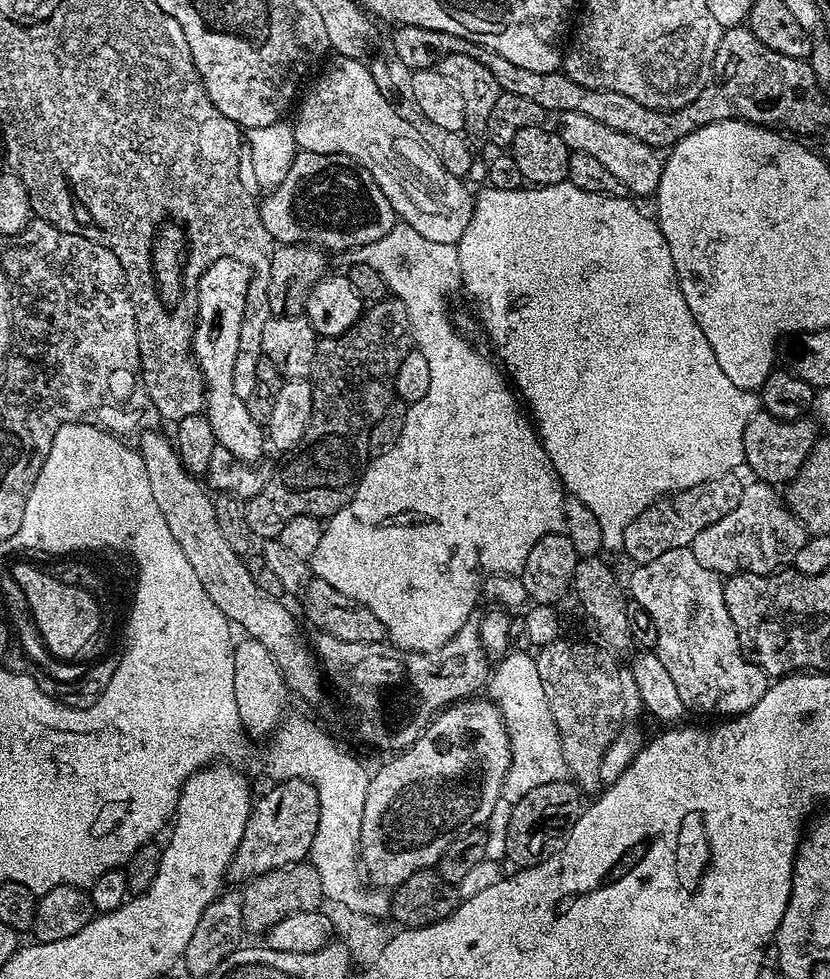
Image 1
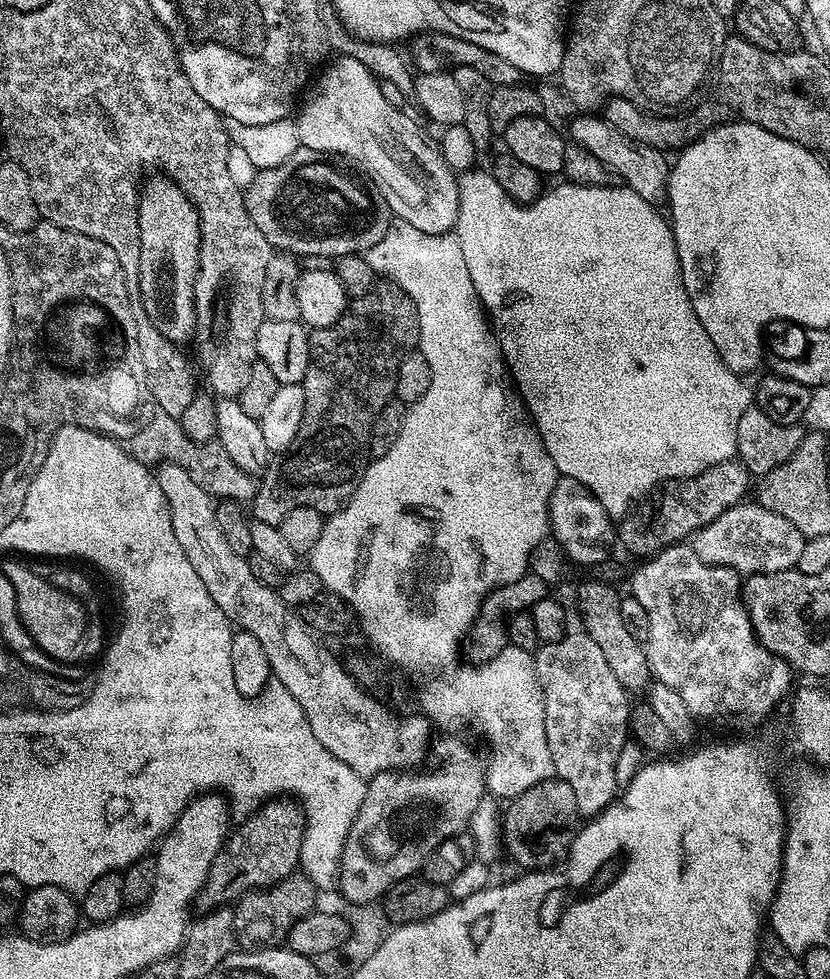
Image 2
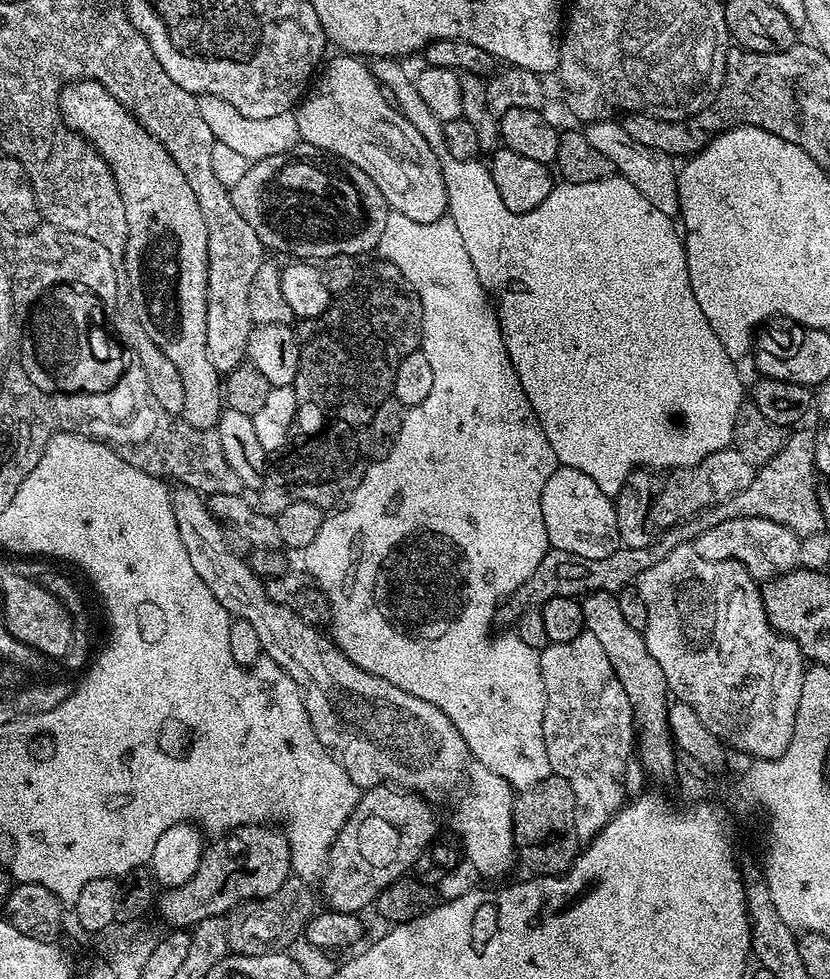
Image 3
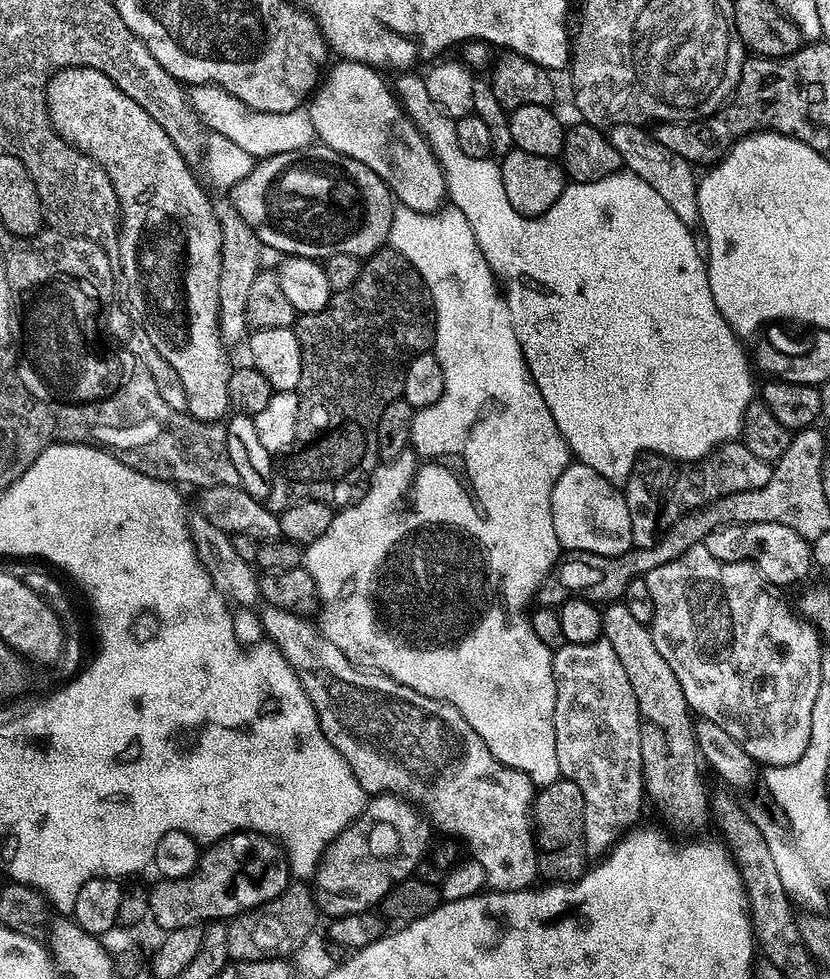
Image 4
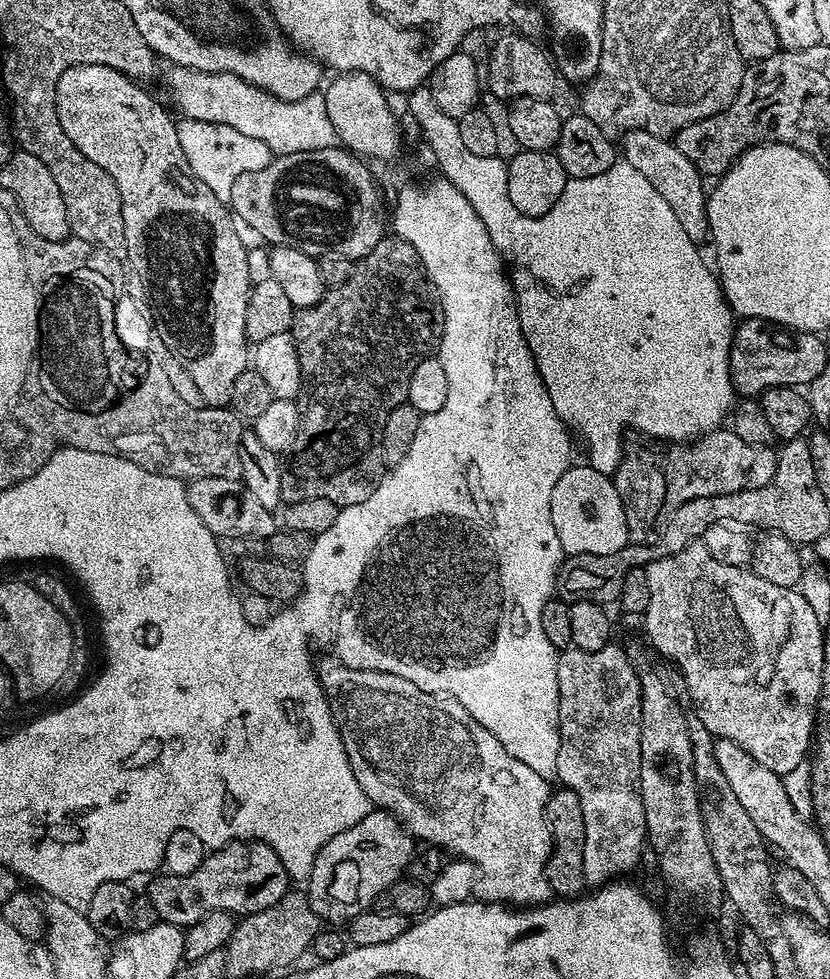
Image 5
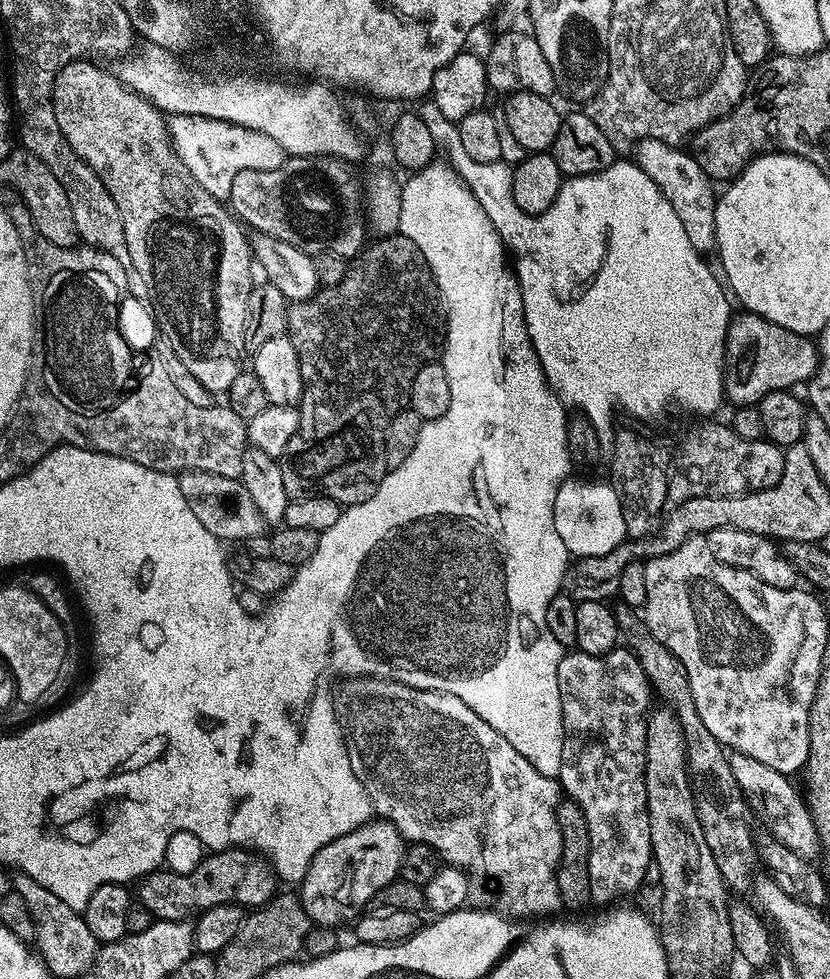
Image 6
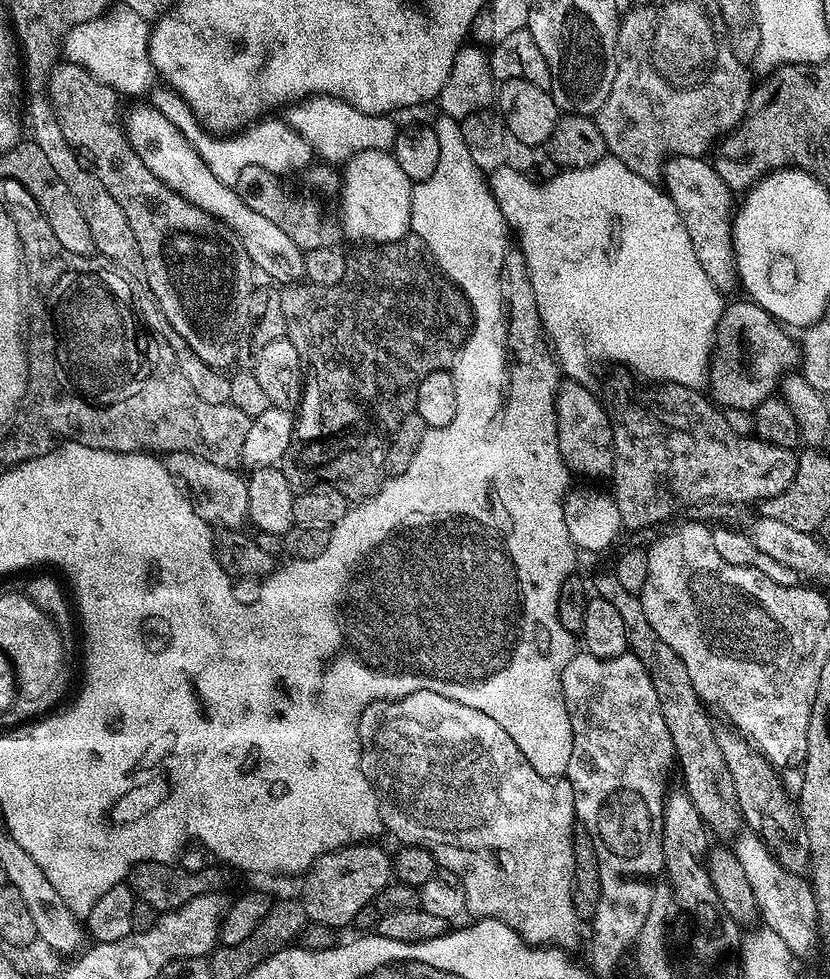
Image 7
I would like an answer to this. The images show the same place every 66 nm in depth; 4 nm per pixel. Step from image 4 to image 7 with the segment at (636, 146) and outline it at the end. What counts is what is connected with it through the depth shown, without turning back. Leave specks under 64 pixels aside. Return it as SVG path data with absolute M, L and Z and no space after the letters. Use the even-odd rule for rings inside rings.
M669 156L662 164L662 187L674 202L678 214L682 214L682 226L686 226L686 234L690 234L694 254L698 254L698 262L702 262L706 278L710 278L710 282L721 290L735 285L738 277L732 254L734 196L726 182L718 178L715 168L707 159L699 156Z

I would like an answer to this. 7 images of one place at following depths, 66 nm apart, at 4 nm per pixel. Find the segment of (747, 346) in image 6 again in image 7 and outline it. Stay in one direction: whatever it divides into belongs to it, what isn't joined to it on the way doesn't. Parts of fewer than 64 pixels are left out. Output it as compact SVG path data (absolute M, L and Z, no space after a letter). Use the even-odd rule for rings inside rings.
M750 299L725 303L724 313L716 327L716 346L708 370L707 385L712 388L711 399L724 410L755 410L781 387L785 377L793 375L801 367L800 346L797 337L791 335L795 336Z

